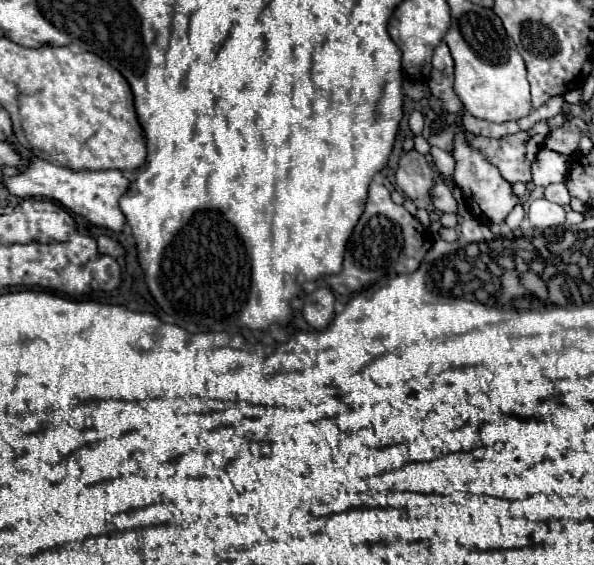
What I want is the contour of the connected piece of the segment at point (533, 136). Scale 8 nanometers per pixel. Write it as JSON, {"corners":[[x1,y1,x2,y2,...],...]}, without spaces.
{"corners":[[545,122,535,124,531,130,517,132,499,140,475,136,471,140,471,146,479,148,491,164,495,164,501,172,501,176,507,182,529,182,531,180,531,160,535,158,535,152,543,146,545,136,549,132,549,126]]}

